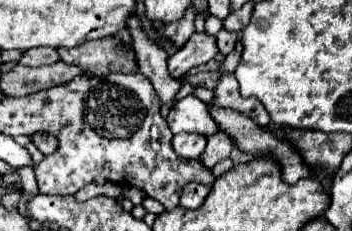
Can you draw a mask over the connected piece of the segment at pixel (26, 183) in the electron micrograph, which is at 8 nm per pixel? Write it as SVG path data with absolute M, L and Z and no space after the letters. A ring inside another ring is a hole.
M23 167L23 169L17 169L19 177L21 177L21 187L25 191L25 199L19 203L19 207L23 207L27 203L27 199L31 199L35 193L37 193L37 181L35 181L35 173L33 173L33 167Z

